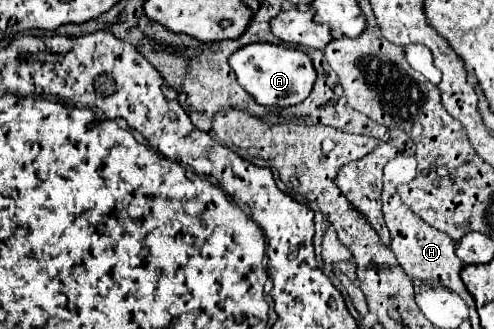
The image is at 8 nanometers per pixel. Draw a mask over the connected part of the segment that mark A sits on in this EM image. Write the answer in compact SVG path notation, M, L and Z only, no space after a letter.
M267 42L247 44L229 58L229 64L239 84L257 100L257 104L263 106L287 108L303 102L311 94L317 78L311 58L297 48L287 48L283 44L267 44Z

